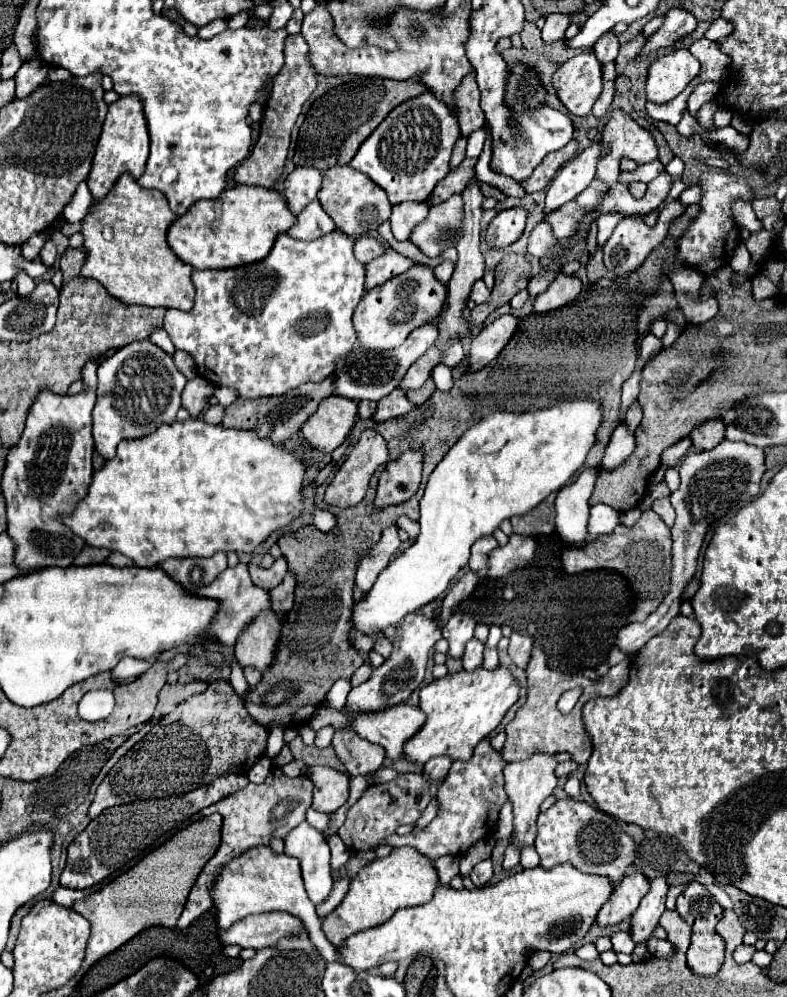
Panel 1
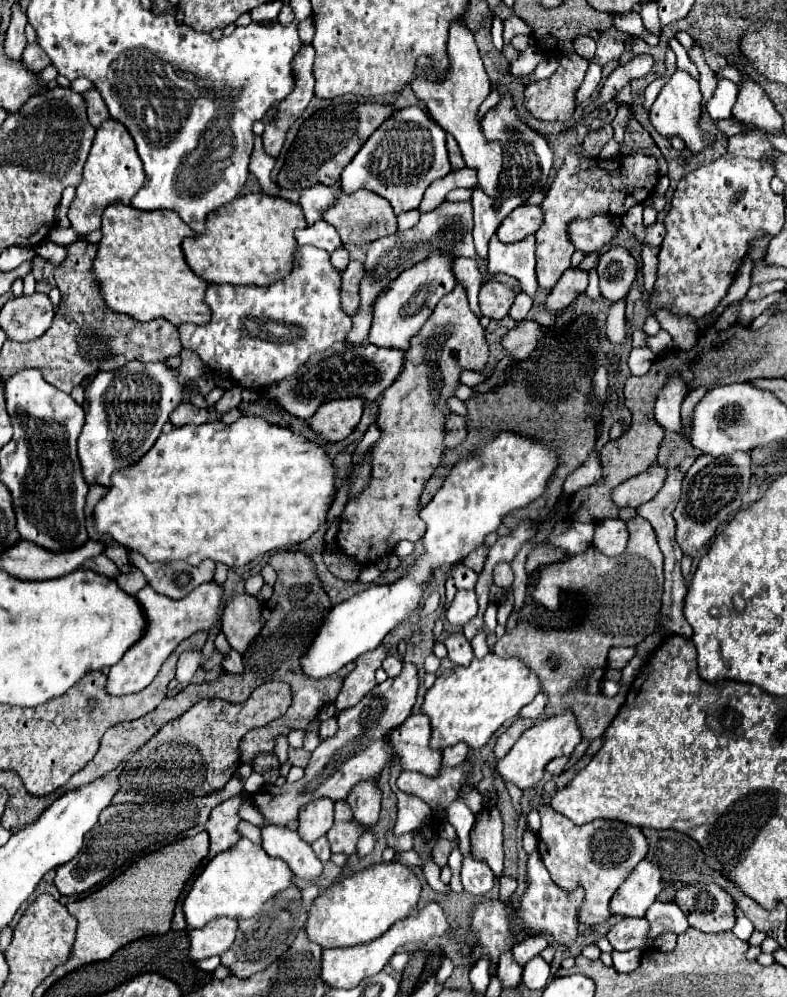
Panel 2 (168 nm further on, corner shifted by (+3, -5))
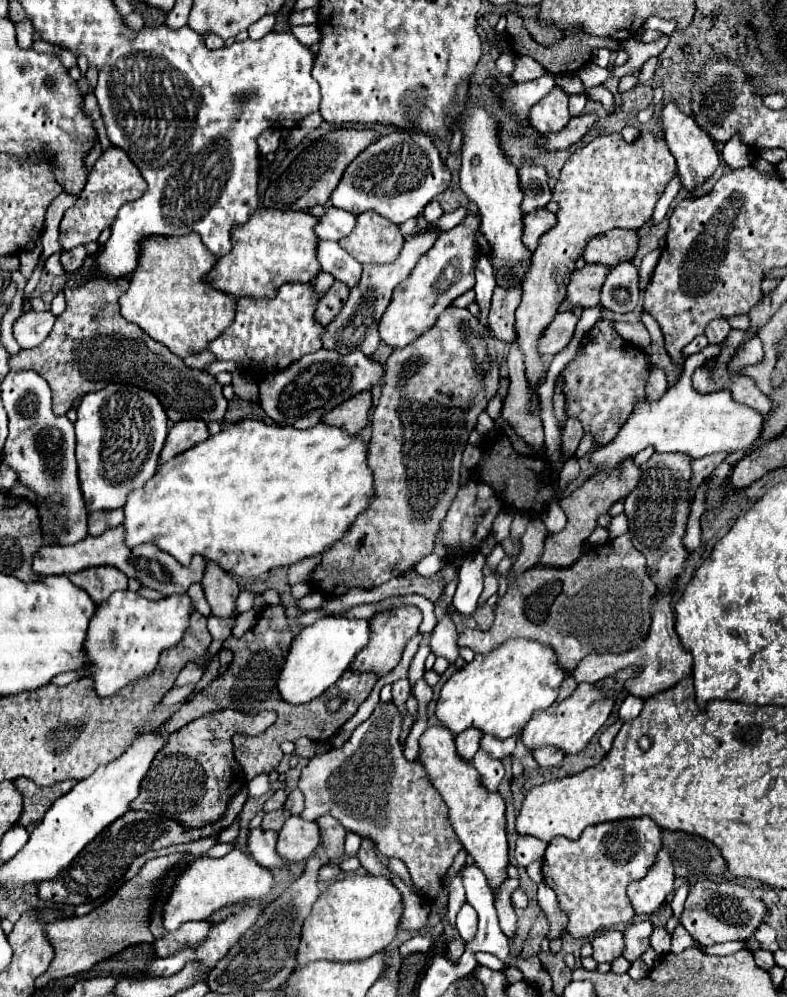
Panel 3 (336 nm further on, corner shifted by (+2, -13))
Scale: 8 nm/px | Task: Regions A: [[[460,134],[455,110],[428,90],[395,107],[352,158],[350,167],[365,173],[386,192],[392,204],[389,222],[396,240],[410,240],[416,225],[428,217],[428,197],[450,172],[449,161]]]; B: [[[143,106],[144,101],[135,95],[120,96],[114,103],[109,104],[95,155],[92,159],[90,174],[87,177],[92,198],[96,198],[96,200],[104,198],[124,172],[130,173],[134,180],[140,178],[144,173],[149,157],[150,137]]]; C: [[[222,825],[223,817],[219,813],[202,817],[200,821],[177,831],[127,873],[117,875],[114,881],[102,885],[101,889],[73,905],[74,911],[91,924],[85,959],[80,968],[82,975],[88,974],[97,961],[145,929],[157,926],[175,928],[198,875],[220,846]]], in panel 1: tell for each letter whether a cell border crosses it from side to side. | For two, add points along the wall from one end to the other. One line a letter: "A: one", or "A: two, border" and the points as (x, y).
A: two, border (426, 202), (424, 200), (411, 200), (399, 202), (392, 206)
B: one
C: one

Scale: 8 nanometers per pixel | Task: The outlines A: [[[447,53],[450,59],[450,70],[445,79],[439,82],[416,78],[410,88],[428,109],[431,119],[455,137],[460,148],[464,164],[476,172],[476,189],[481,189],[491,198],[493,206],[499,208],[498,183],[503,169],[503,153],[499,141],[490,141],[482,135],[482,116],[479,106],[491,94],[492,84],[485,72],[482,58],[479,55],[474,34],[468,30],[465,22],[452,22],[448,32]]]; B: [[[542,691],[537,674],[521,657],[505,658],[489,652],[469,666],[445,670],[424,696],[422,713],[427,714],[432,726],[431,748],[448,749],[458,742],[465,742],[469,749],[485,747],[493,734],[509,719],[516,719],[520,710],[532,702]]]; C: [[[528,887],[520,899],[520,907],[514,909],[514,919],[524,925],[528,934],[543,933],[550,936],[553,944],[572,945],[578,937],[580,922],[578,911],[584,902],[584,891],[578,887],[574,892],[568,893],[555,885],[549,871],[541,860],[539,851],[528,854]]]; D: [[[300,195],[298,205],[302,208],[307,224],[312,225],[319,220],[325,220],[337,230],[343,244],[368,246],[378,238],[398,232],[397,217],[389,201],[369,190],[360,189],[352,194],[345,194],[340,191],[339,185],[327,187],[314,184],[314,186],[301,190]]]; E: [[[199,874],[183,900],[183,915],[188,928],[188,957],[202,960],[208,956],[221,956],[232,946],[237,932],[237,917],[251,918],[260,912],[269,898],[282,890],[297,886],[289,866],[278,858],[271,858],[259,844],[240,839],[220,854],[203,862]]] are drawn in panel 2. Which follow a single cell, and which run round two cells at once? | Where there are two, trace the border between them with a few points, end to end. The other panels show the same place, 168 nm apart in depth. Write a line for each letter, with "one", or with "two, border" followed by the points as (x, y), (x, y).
A: one
B: one
C: one
D: two, border (339, 190), (336, 199), (322, 214), (322, 218)
E: two, border (235, 918), (216, 916), (201, 927), (188, 929)

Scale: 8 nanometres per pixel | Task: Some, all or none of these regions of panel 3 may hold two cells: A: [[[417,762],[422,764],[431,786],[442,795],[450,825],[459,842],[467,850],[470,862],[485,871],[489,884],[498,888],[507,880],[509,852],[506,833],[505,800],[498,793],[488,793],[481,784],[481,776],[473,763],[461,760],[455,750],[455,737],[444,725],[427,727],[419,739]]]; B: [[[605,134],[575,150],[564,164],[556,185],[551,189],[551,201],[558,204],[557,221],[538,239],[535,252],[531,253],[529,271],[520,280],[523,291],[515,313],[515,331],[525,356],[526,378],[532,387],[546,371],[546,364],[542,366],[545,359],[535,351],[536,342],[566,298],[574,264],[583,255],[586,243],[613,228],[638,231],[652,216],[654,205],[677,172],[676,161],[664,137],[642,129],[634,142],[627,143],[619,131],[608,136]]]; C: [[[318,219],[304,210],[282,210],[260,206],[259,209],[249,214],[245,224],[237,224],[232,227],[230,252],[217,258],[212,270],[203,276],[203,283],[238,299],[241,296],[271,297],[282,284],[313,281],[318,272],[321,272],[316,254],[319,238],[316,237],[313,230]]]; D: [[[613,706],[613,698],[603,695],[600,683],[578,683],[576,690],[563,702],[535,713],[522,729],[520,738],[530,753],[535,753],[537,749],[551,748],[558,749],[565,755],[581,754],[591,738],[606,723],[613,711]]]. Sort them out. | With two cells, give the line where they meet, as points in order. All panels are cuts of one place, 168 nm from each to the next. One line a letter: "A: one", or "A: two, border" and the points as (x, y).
A: one
B: one
C: one
D: one

